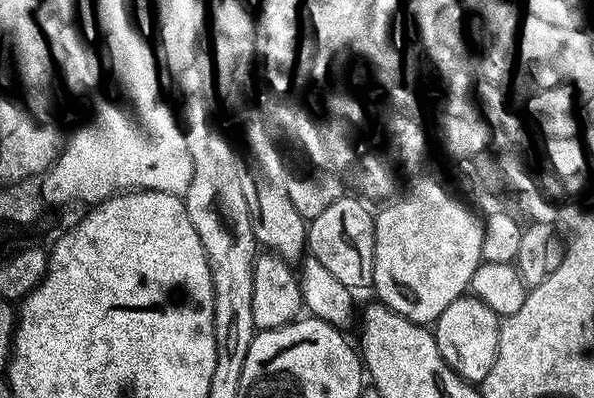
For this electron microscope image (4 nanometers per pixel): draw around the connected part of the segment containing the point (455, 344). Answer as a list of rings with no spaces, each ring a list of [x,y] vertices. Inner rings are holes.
[[[465,294],[453,301],[434,323],[433,335],[440,354],[461,378],[481,380],[486,378],[495,362],[501,321],[492,308],[474,295]]]

